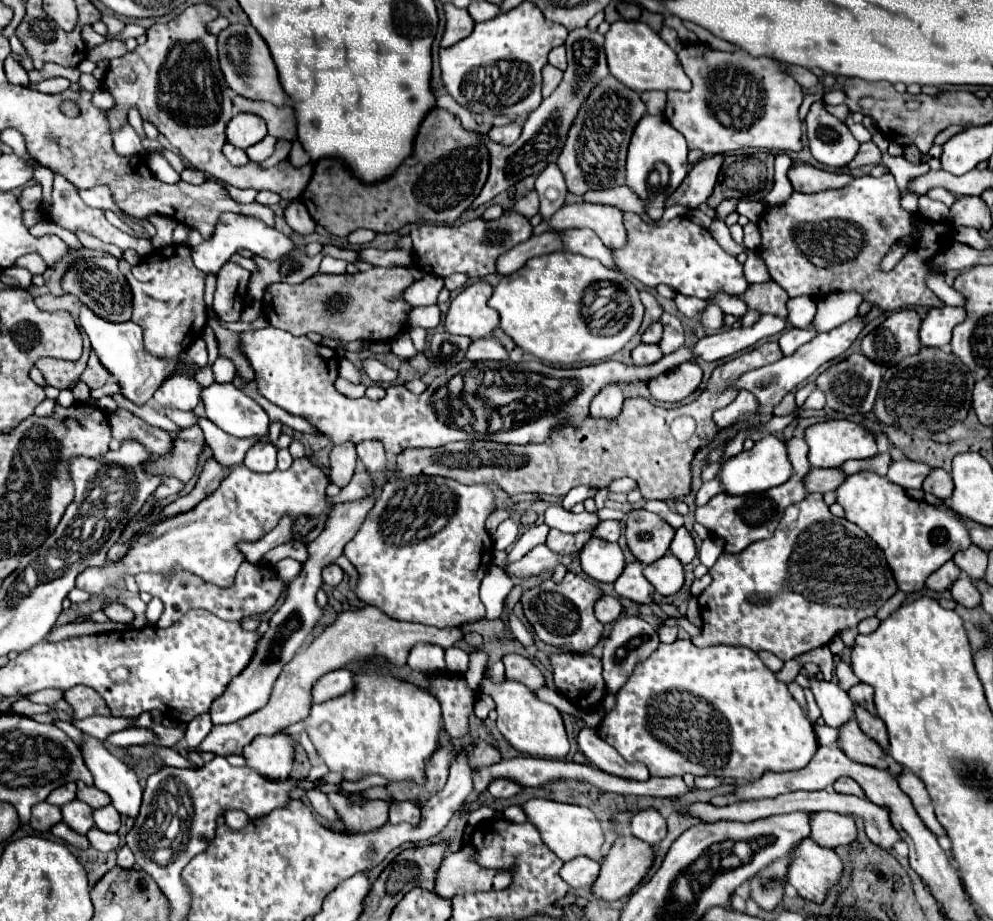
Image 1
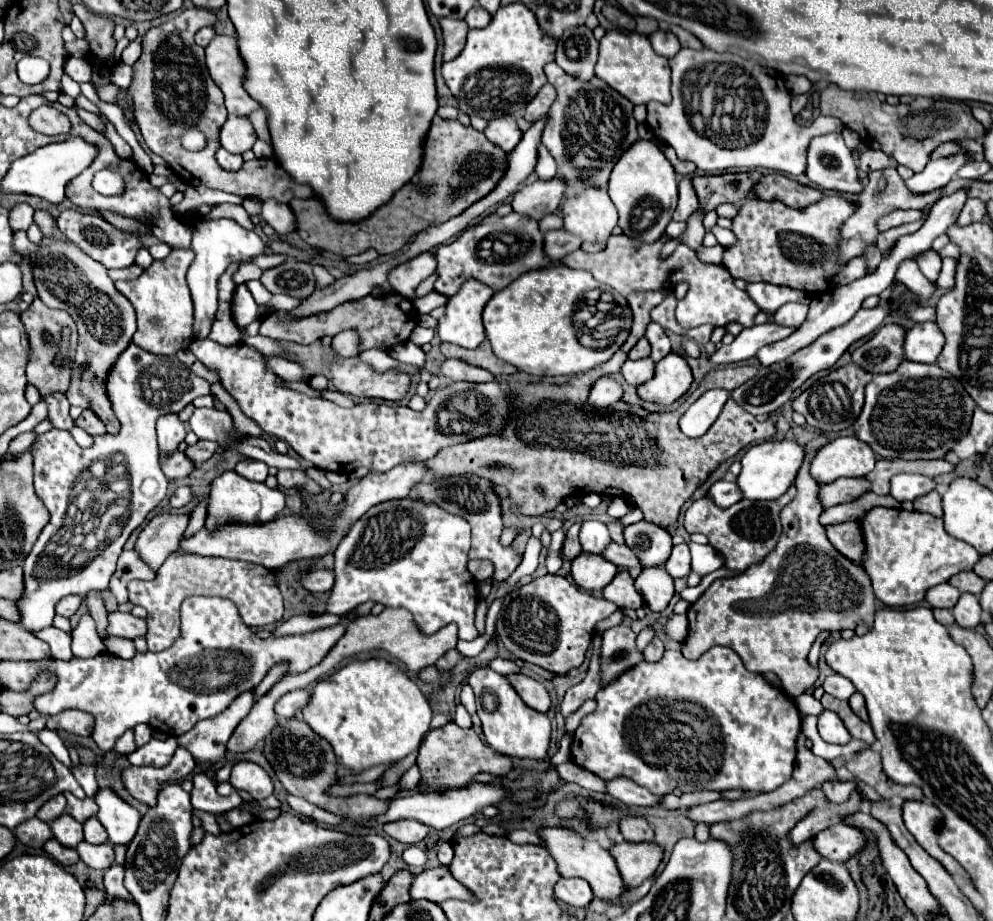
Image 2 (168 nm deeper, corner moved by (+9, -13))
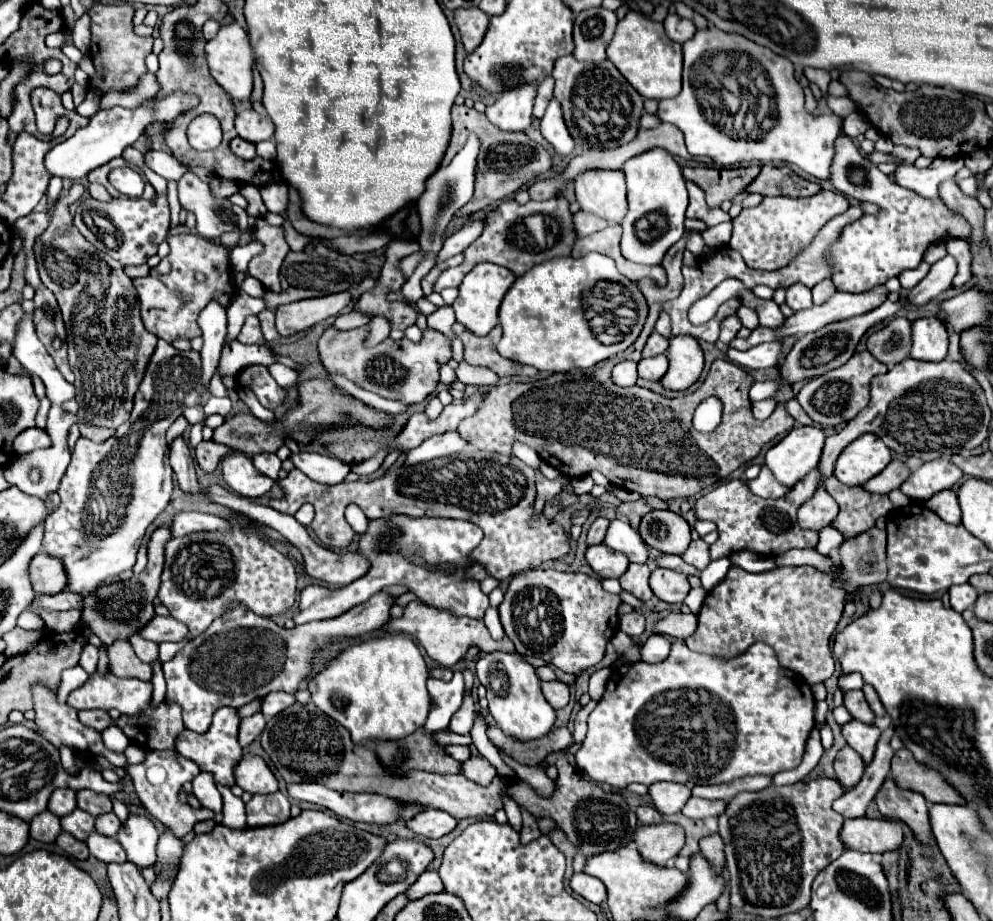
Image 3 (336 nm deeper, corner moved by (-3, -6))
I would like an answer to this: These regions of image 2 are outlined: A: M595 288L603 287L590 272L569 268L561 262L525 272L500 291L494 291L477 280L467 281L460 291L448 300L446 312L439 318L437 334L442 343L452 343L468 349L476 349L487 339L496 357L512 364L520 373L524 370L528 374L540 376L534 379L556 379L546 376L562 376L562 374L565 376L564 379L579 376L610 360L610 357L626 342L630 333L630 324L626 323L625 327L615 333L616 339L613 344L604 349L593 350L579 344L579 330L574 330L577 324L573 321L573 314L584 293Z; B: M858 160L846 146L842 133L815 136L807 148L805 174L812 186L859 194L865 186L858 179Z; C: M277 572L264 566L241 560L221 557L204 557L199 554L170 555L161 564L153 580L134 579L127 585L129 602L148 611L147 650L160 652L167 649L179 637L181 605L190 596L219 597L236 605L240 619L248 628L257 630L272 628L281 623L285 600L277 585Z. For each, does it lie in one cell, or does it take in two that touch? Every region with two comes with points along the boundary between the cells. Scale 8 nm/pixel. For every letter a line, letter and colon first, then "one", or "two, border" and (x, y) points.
A: two, border (495, 291), (487, 300), (482, 311), (482, 324), (487, 338)
B: one
C: one

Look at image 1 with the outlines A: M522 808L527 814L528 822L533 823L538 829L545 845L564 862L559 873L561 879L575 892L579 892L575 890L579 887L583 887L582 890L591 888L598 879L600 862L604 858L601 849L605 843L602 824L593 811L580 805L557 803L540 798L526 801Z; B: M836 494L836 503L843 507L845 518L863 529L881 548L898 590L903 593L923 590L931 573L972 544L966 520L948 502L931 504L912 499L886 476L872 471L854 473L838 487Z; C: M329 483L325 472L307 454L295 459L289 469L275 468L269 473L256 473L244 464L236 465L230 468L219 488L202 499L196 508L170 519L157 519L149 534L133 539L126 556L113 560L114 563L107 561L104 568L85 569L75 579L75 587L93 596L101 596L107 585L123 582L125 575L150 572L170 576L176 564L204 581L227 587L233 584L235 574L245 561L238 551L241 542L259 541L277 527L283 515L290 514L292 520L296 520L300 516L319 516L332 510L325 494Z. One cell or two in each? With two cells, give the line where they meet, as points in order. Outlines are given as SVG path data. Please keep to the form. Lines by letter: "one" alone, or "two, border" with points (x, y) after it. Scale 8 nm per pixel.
A: two, border (564, 862), (579, 855), (599, 862)
B: one
C: one

